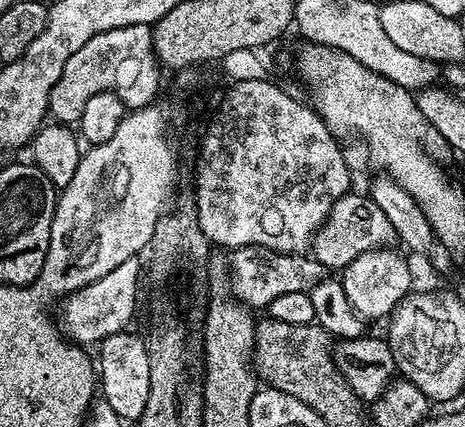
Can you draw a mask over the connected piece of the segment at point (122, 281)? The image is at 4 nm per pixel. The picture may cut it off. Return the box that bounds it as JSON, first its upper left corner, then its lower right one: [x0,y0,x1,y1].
[62,256,140,347]

